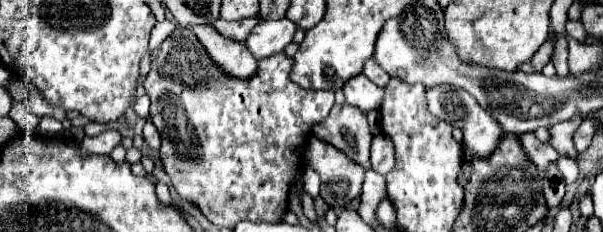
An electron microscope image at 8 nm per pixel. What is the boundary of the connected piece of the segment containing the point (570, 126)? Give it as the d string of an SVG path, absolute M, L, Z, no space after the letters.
M574 115L570 121L562 121L550 129L550 145L556 147L560 155L570 155L570 157L578 155L572 145L572 135L580 127L582 119L584 119L582 115Z

